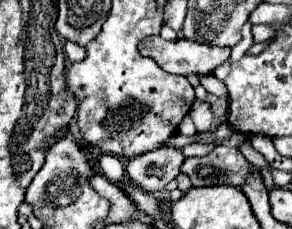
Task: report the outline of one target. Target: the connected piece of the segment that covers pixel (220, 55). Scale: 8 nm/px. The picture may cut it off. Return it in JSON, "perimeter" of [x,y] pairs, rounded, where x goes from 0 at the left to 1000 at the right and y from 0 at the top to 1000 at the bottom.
{"perimeter":[[[548,153],[479,188],[479,240],[521,249],[555,301],[596,328],[719,328],[788,249],[788,205],[733,205],[644,170],[562,179]]]}

